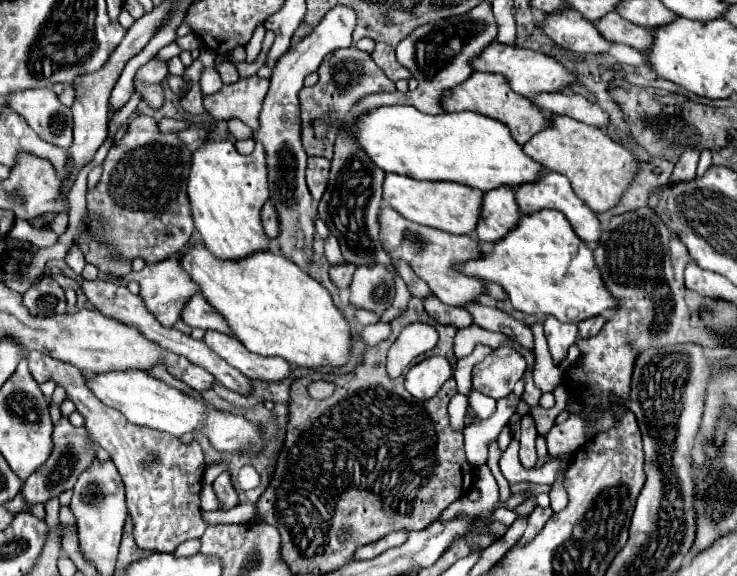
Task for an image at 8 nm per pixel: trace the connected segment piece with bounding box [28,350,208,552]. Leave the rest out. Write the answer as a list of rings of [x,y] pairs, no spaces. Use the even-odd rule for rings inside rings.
[[[32,350],[28,354],[28,366],[38,384],[54,380],[66,388],[66,396],[84,416],[88,438],[110,454],[126,486],[126,506],[134,524],[132,534],[138,548],[150,552],[174,552],[182,542],[204,534],[208,526],[202,520],[200,490],[206,466],[204,452],[198,442],[184,444],[172,434],[128,422],[120,410],[100,402],[94,392],[88,390],[84,374],[68,362],[54,360],[44,352]]]

